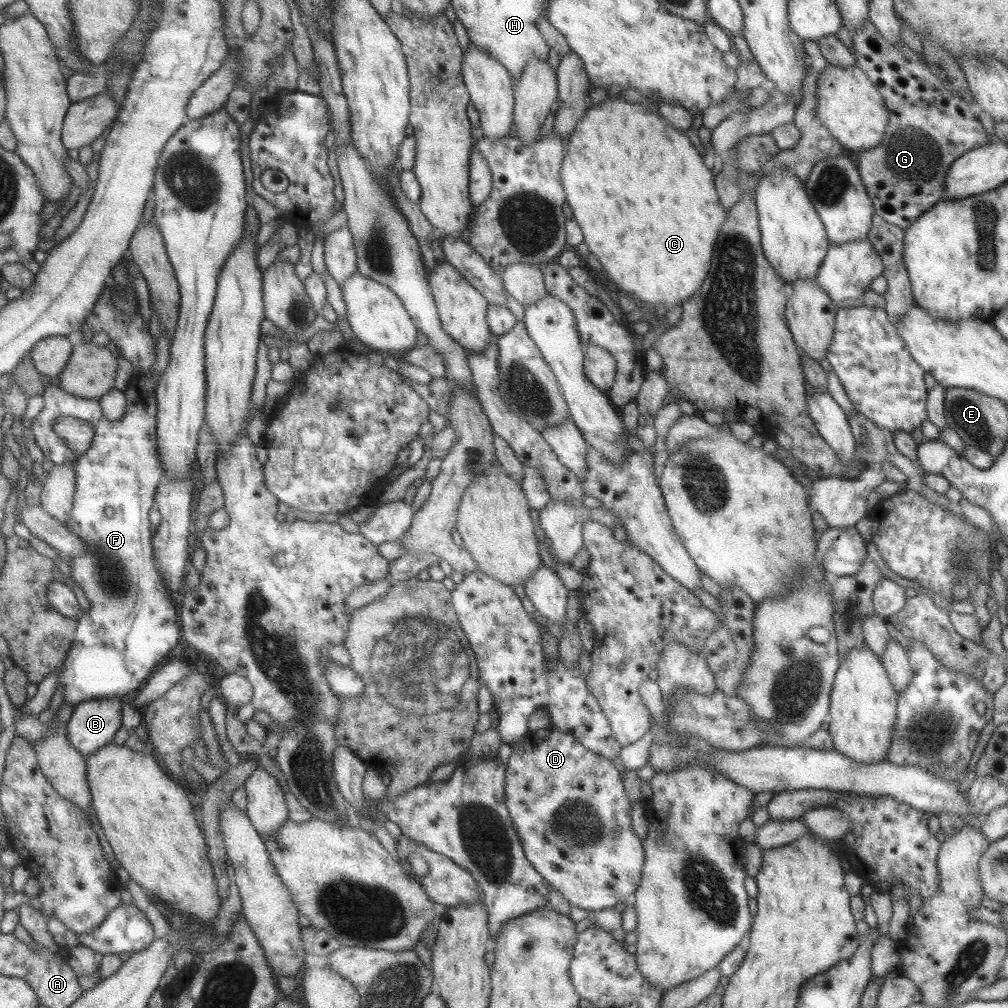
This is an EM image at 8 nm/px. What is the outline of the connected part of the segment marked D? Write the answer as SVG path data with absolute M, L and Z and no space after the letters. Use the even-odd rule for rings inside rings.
M552 726L543 729L530 731L525 738L520 738L517 742L511 743L512 753L505 764L504 770L504 799L508 815L511 817L516 833L520 838L524 856L531 864L532 868L551 886L551 889L559 892L570 906L581 908L593 913L612 908L618 902L626 903L630 900L640 882L641 870L644 862L644 851L641 839L635 835L631 829L631 819L629 817L630 799L625 792L622 783L622 774L615 769L611 760L603 758L587 750L580 742L577 742L571 734L559 732Z

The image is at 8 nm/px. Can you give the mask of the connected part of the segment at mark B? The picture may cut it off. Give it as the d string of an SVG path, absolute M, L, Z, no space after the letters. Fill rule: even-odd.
M99 698L80 702L67 724L70 741L83 756L89 758L113 743L121 730L121 699Z

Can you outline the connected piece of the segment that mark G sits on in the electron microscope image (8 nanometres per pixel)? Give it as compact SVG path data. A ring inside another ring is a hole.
M865 19L863 25L855 29L851 36L855 65L859 66L875 85L888 110L888 121L882 141L869 150L853 154L853 158L867 196L871 199L874 214L906 229L916 217L942 198L944 176L955 158L977 146L987 144L988 138L975 115L975 107L970 107L958 94L953 94L943 86L923 62L924 59L919 59L901 40L898 44L890 44L875 31L869 19Z

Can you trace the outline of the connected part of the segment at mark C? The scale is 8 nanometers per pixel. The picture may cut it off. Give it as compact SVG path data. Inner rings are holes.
M616 97L615 99L607 98L599 105L589 104L565 141L566 150L561 160L560 181L566 202L570 206L572 219L581 229L582 242L587 245L589 252L597 258L602 270L606 272L619 290L624 290L623 294L628 295L638 304L653 307L665 306L667 310L672 306L679 306L691 298L699 290L703 279L710 270L714 240L721 230L723 221L727 218L728 210L726 211L718 201L719 197L714 187L714 176L704 166L702 157L691 145L688 137L683 135L683 131L667 124L657 112L651 114L650 111L646 111L637 103L630 104Z

